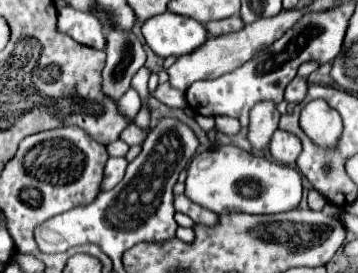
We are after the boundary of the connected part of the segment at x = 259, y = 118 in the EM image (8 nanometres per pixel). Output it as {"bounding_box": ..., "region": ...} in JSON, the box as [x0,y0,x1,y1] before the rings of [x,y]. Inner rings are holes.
{"bounding_box":[248,101,280,149],"region":[[[260,101],[254,105],[254,109],[250,109],[248,139],[252,147],[256,149],[268,147],[272,133],[278,129],[278,119],[280,119],[280,113],[274,101]]]}

